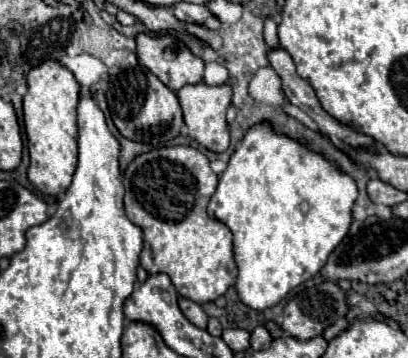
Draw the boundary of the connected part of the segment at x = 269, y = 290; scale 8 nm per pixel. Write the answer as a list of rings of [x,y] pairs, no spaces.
[[[259,122],[259,124],[251,126],[251,128],[247,130],[247,134],[243,136],[241,146],[233,152],[233,156],[231,156],[231,160],[229,160],[229,164],[227,164],[227,170],[219,176],[217,192],[213,194],[213,198],[211,198],[209,206],[207,206],[209,216],[221,220],[221,222],[227,224],[227,228],[233,232],[233,256],[235,256],[235,264],[237,264],[237,270],[239,270],[235,288],[237,288],[237,294],[239,294],[241,302],[247,304],[247,306],[251,306],[251,308],[255,308],[255,310],[265,310],[265,308],[269,308],[269,306],[275,306],[283,296],[287,296],[287,292],[289,292],[291,288],[295,288],[297,284],[301,284],[301,282],[313,278],[313,276],[321,270],[321,266],[325,264],[327,256],[337,248],[337,244],[339,244],[339,242],[345,238],[345,234],[349,232],[349,226],[351,226],[351,222],[353,222],[351,210],[353,210],[353,204],[355,204],[357,196],[359,196],[359,192],[357,192],[355,180],[353,180],[349,174],[345,174],[345,172],[339,168],[337,162],[331,162],[331,160],[325,158],[321,152],[311,150],[305,142],[299,142],[299,140],[289,138],[289,136],[285,136],[285,134],[277,134],[269,122]]]

